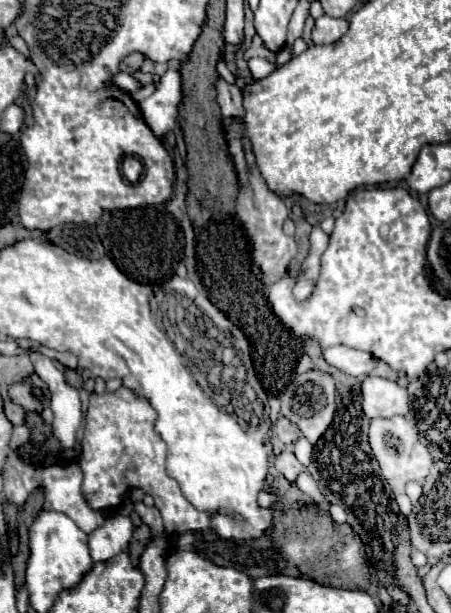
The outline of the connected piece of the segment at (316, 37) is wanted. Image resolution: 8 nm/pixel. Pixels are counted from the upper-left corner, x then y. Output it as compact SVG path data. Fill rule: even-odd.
M320 16L316 18L316 24L312 28L312 42L314 44L332 44L338 38L342 38L348 30L346 18L332 18L332 16Z

